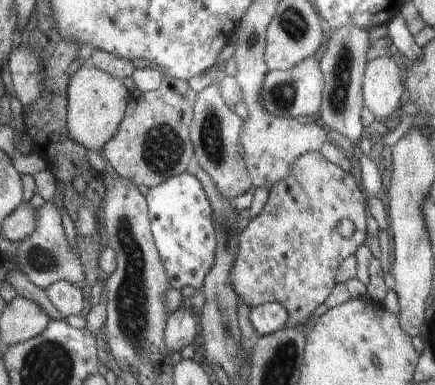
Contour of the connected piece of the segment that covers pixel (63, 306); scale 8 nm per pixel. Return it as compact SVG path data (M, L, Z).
M60 280L52 285L49 285L45 289L48 299L52 302L52 305L64 315L64 317L70 317L70 315L85 314L87 310L87 302L82 295L82 290L68 281Z

